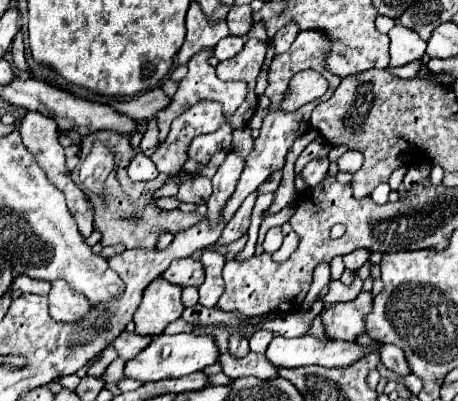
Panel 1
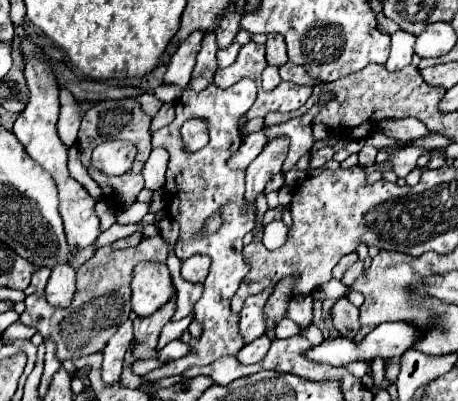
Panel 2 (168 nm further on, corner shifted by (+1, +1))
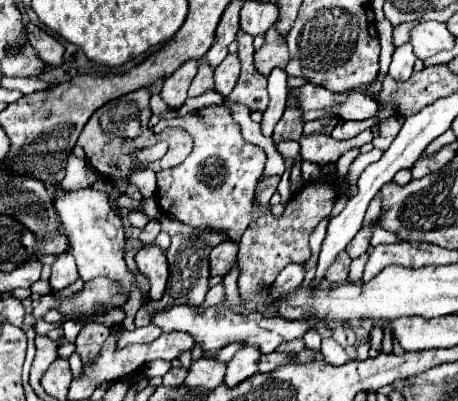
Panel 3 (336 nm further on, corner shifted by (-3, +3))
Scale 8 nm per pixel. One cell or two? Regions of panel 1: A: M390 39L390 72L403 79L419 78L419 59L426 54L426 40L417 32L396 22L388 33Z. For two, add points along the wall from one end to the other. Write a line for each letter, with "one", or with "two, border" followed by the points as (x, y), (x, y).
A: two, border (418, 61), (414, 60), (390, 68)

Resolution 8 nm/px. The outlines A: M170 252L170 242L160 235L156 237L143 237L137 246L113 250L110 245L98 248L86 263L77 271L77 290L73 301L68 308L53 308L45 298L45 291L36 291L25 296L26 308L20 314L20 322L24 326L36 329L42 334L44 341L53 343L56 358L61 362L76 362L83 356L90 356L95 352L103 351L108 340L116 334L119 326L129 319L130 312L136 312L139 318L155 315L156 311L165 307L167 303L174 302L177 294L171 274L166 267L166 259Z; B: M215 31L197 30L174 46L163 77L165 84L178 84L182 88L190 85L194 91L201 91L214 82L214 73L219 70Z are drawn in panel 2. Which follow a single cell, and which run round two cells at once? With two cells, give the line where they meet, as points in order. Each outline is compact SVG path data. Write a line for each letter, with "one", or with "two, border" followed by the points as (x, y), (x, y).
A: two, border (165, 264), (159, 262), (140, 262), (135, 267), (130, 282), (130, 309), (132, 311)
B: two, border (205, 32), (200, 49), (196, 55), (190, 84)

